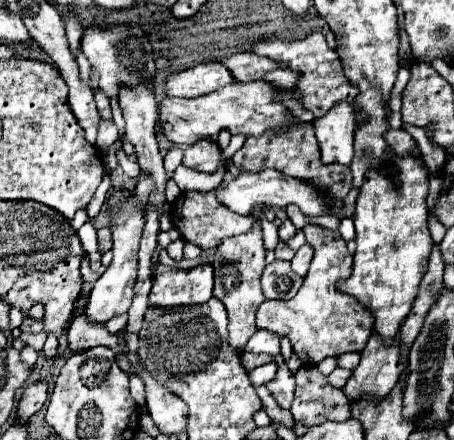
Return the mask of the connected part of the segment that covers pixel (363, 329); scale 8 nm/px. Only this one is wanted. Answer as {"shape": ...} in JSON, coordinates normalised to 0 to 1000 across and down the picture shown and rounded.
{"shape":[[[674,509],[665,527],[674,550],[692,564],[683,614],[643,682],[581,682],[581,691],[568,700],[564,741],[599,750],[617,764],[630,759],[661,818],[674,832],[687,832],[722,809],[744,814],[758,800],[797,800],[819,759],[824,723],[789,691],[789,682],[780,682],[780,673],[740,659],[740,641],[771,627],[775,614],[775,582],[762,568],[749,527],[709,518],[700,509]]]}

